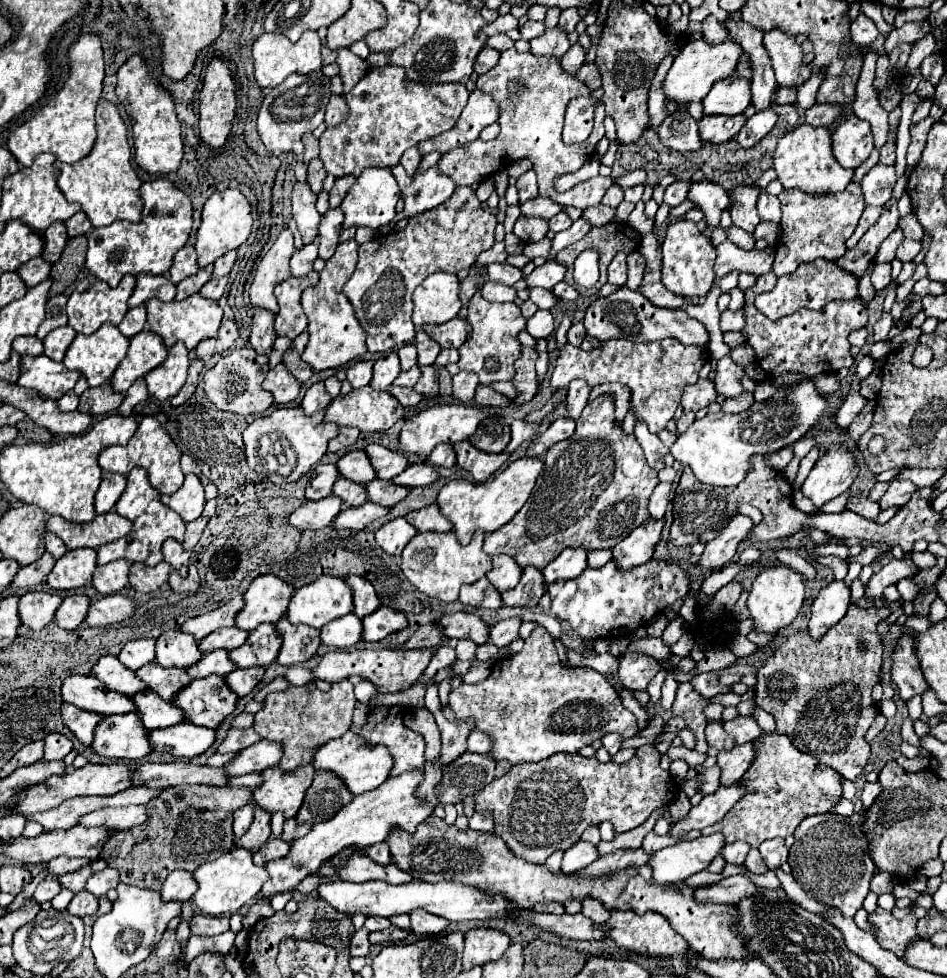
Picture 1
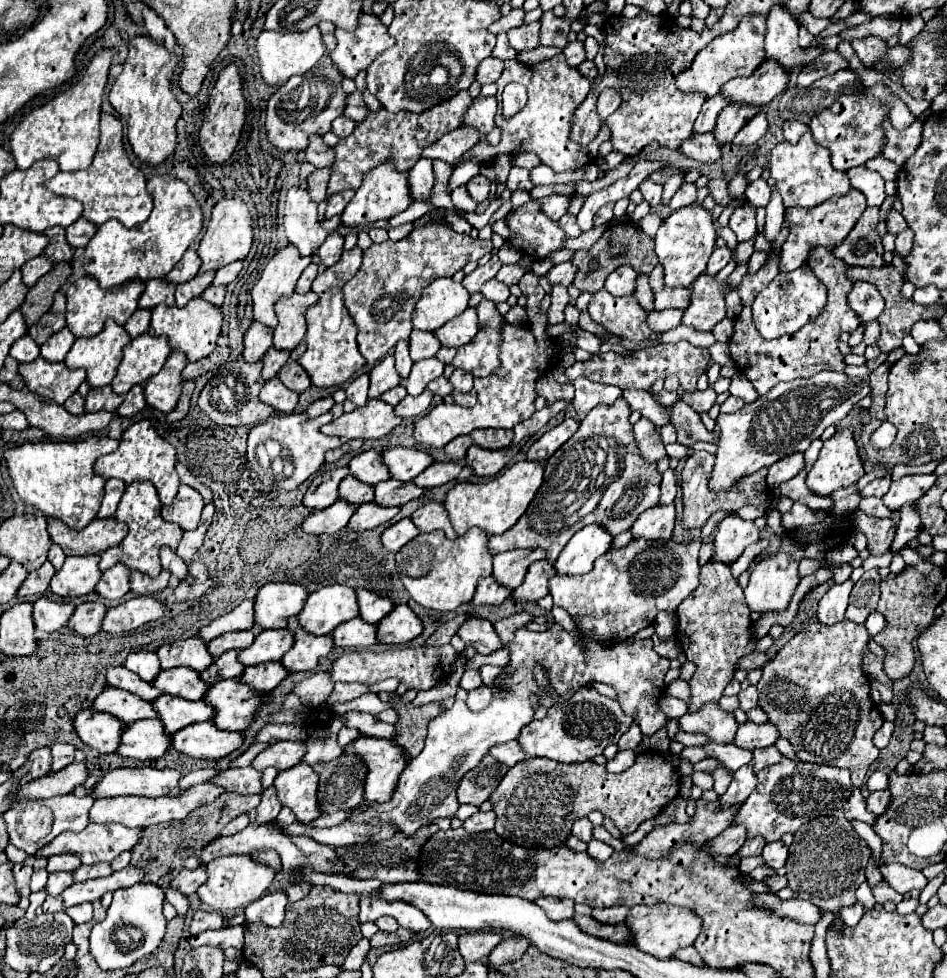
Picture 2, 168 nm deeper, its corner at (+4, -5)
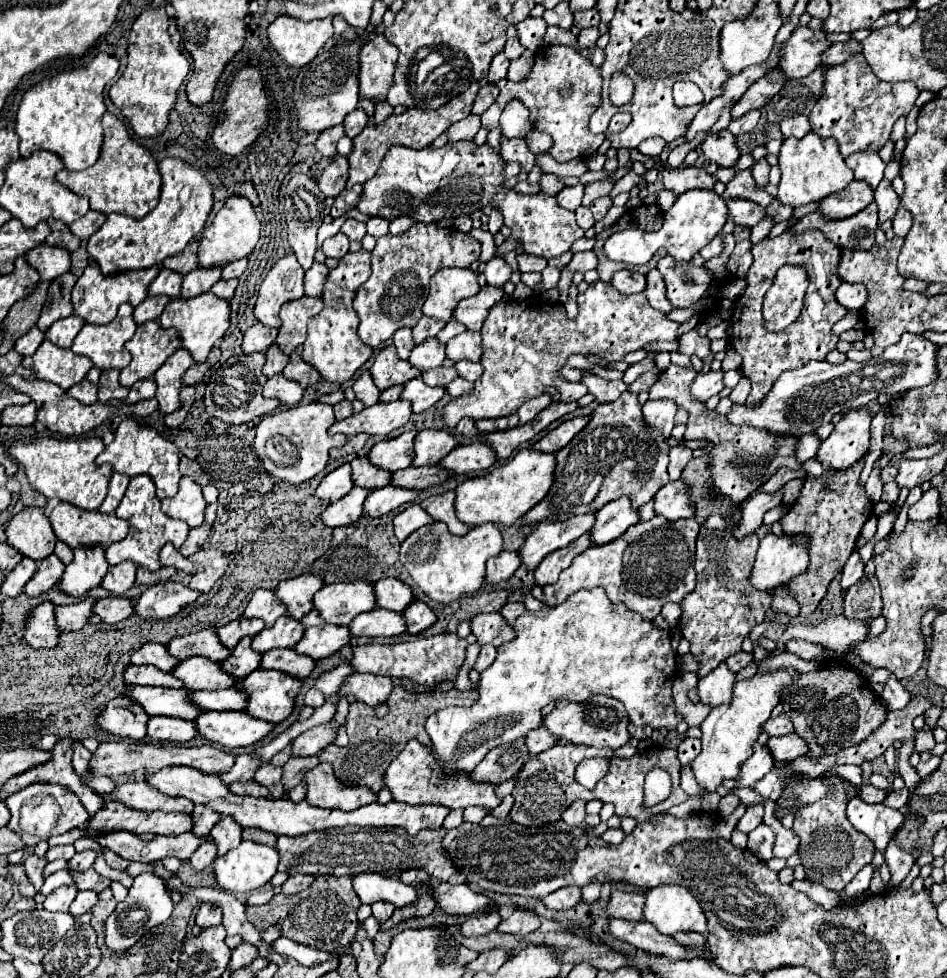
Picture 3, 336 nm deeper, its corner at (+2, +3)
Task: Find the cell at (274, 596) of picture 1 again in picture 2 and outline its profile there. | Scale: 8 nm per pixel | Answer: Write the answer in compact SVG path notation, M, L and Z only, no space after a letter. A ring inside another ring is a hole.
M272 582L260 588L254 604L254 622L260 628L286 628L290 616L298 616L308 598L300 584Z

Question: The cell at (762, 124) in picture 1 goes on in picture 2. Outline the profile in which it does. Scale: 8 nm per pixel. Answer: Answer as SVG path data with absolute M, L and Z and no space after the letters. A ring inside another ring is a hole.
M760 112L758 116L754 116L736 136L734 136L734 144L738 146L748 146L748 144L754 144L768 128L768 122L766 122L766 114Z

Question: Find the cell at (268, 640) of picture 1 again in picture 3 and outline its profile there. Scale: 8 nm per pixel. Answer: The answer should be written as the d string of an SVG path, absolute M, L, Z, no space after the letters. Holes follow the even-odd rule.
M280 616L274 626L264 628L252 640L252 650L264 654L272 648L294 648L304 634L304 626L290 616Z

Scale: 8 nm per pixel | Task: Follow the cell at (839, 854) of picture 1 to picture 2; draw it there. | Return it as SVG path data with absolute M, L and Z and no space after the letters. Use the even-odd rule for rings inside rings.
M820 816L814 818L806 824L802 824L798 828L798 832L794 834L794 842L790 844L790 856L786 860L786 876L790 880L790 888L802 898L812 902L814 906L818 906L820 910L828 910L828 912L838 912L844 906L852 906L856 904L856 896L854 890L866 880L864 872L868 866L868 858L870 858L870 848L866 846L866 842L852 830L848 820L840 820L840 818L830 818L830 816Z

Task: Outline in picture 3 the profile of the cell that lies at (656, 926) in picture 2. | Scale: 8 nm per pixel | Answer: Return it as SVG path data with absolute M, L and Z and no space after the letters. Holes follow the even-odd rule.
M658 886L648 890L644 920L652 922L658 932L666 936L690 930L706 934L706 916L698 900L680 886Z

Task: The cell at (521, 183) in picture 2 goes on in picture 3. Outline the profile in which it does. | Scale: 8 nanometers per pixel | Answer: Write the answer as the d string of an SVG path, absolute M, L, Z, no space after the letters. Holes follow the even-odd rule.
M502 138L500 154L506 162L518 162L522 166L522 172L526 174L534 168L534 154L528 150L524 138L512 138L512 140Z

